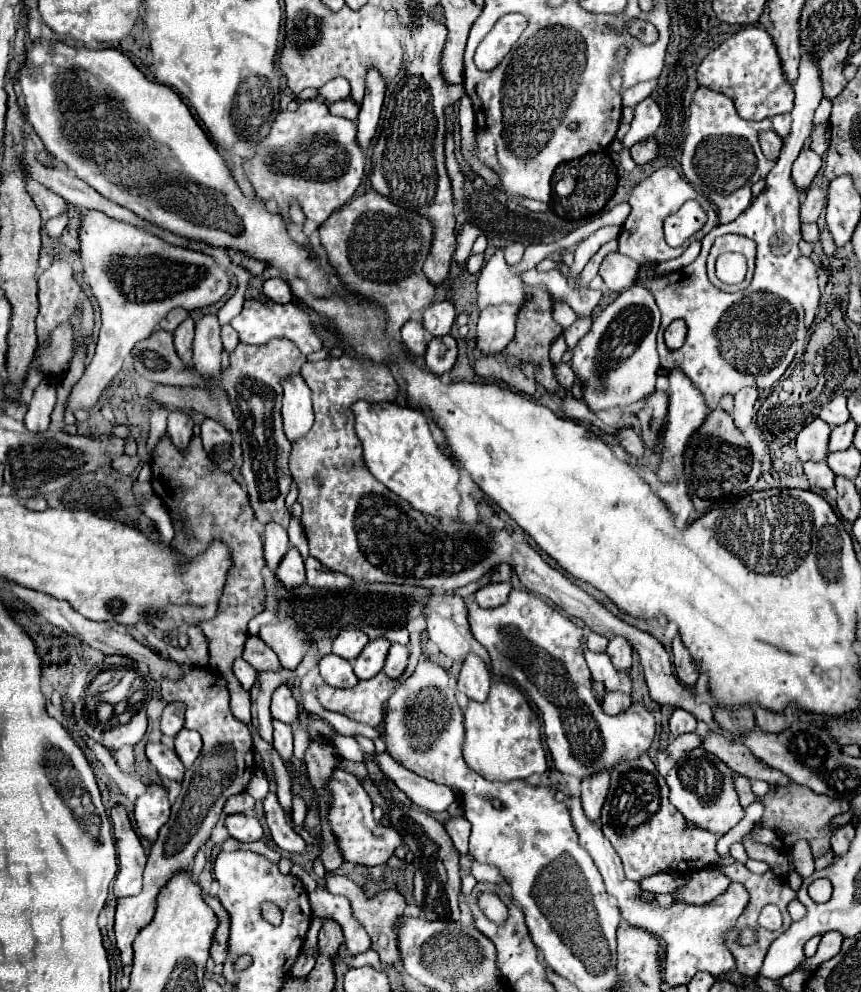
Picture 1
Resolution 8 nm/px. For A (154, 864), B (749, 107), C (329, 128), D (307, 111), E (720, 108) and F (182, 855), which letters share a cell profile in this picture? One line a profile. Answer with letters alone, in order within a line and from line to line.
A F
B
C D
E

